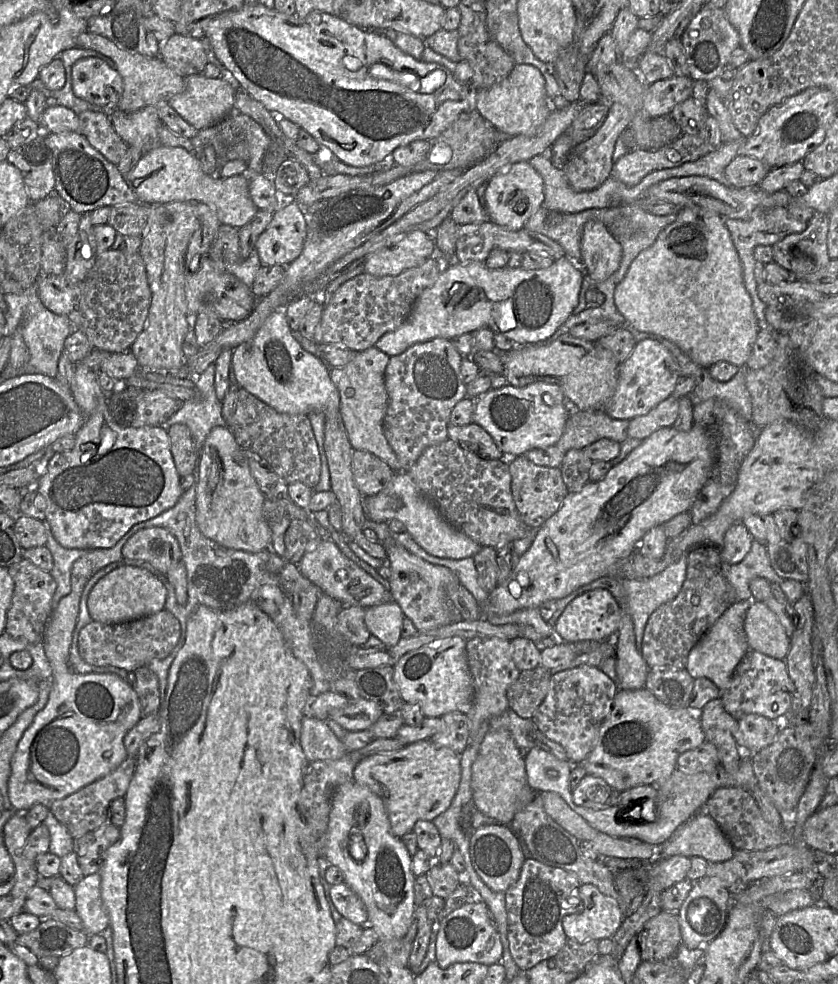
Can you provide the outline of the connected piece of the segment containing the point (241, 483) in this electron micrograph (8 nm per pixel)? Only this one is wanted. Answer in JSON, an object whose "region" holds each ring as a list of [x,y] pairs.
{"region":[[[225,426],[214,427],[200,451],[196,485],[196,524],[206,538],[250,553],[270,549],[272,530],[263,516],[264,494],[253,478],[244,449]]]}

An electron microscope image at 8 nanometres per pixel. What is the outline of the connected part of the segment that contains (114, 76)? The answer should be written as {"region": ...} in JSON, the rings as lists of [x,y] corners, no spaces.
{"region":[[[87,57],[72,67],[72,90],[75,96],[103,108],[117,108],[122,97],[123,78],[101,58]]]}

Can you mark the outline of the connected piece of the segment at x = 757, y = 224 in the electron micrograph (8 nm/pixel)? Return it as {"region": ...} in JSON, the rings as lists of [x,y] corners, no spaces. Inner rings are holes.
{"region":[[[774,207],[768,209],[760,216],[748,221],[724,219],[724,222],[729,230],[732,242],[742,265],[744,286],[752,299],[753,310],[756,315],[758,325],[761,330],[764,328],[771,329],[766,320],[766,304],[758,295],[758,285],[754,278],[754,266],[756,263],[756,260],[754,259],[754,249],[759,245],[772,246],[789,235],[801,233],[806,230],[808,223],[802,223],[795,220],[789,215],[787,208],[785,207]]]}

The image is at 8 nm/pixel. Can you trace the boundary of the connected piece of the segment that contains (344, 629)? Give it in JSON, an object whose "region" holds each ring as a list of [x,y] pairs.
{"region":[[[344,606],[337,615],[336,630],[355,648],[363,647],[371,633],[365,624],[366,608]]]}

